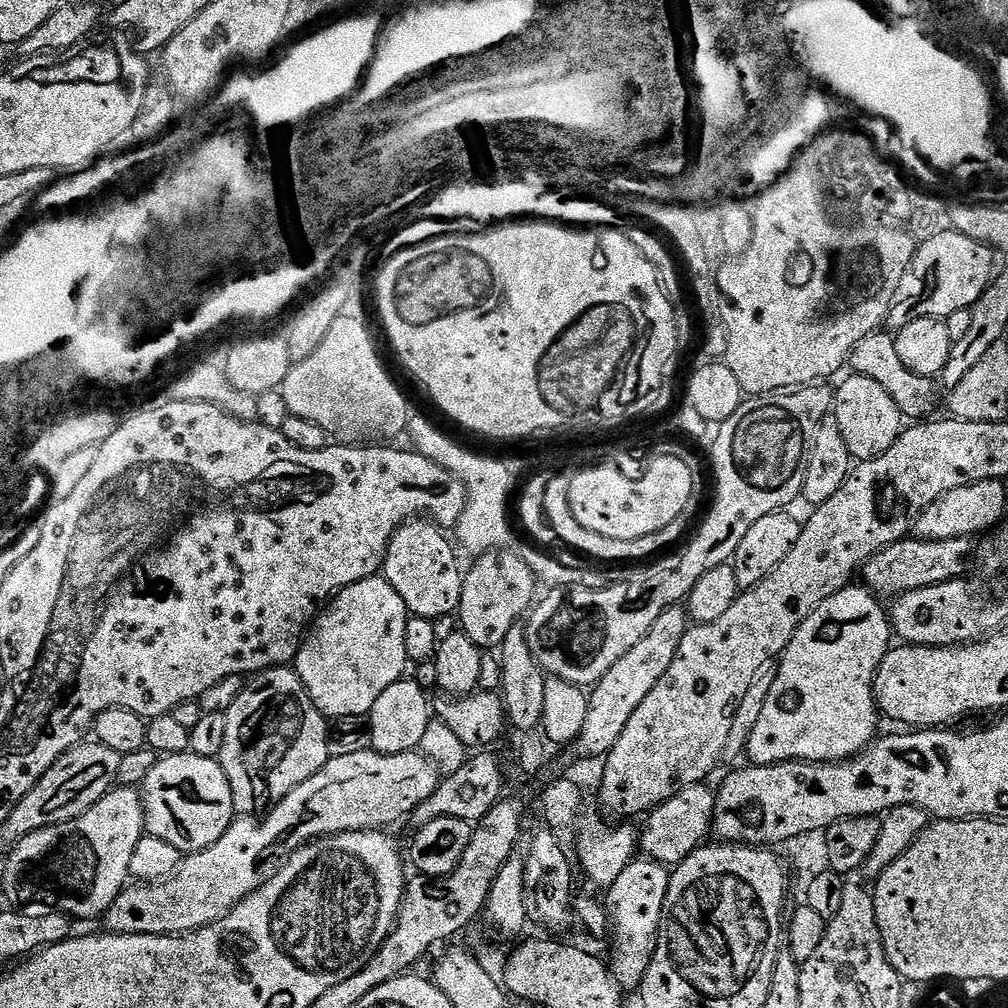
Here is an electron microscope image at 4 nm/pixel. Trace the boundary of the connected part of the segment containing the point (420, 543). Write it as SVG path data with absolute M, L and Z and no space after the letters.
M413 518L393 534L388 556L384 559L383 575L400 589L401 596L408 603L409 613L421 620L435 622L441 616L455 613L460 607L465 573L462 568L460 572L457 545L450 536L448 541L443 531L447 532L431 519Z

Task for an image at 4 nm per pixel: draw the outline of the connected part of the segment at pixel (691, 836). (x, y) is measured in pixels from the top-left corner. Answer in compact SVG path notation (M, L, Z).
M707 783L695 784L652 809L647 817L648 825L642 828L642 848L651 859L666 866L678 865L709 839L708 832L710 836L716 818L717 793L708 787Z

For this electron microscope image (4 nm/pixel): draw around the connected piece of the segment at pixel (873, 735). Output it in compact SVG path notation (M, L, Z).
M856 587L843 588L819 604L814 614L798 626L794 638L780 657L776 681L760 705L758 724L746 736L748 756L752 759L749 761L753 765L782 764L785 760L848 760L877 739L876 727L880 724L882 712L874 685L878 680L880 663L893 647L894 629L889 613L884 613L883 606L879 604L881 601L867 587Z

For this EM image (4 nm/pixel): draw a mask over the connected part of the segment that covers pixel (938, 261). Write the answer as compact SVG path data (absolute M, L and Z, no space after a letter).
M955 228L943 234L931 234L926 241L922 240L917 245L913 265L929 275L926 278L927 290L916 309L917 316L948 319L955 311L975 307L996 276L996 265L990 252L989 245Z

